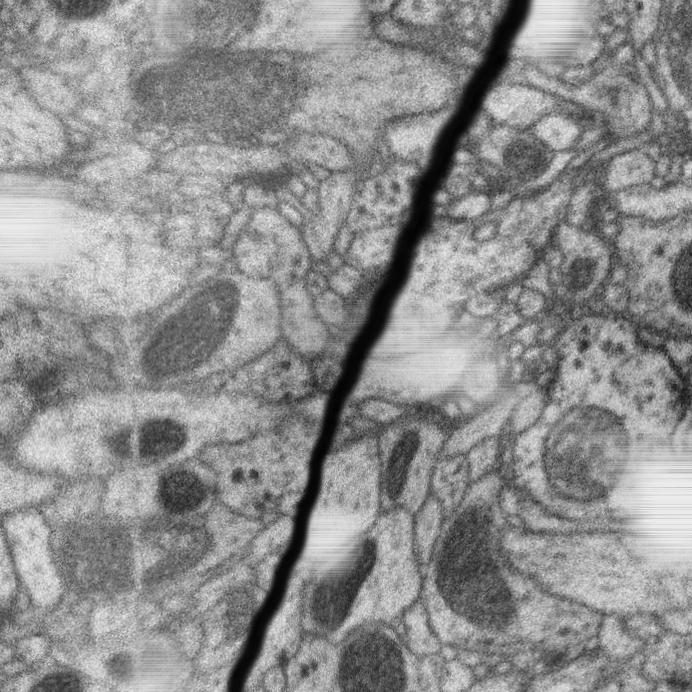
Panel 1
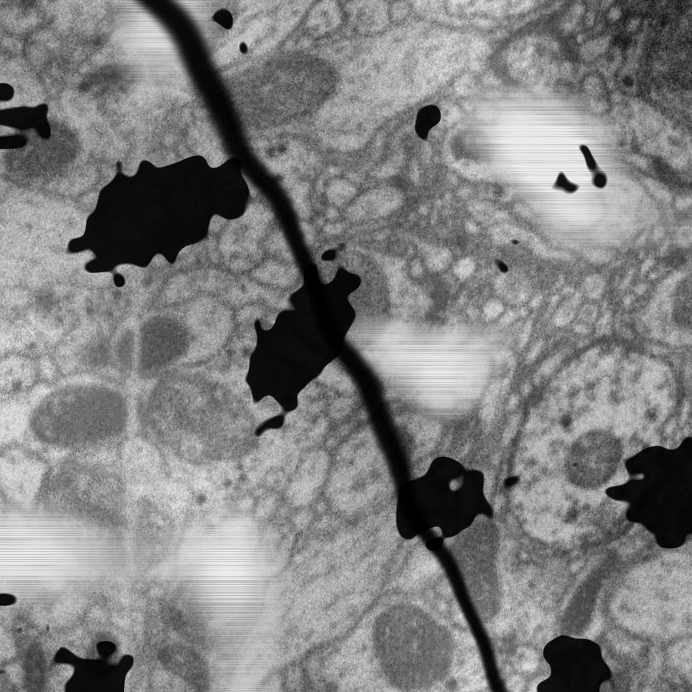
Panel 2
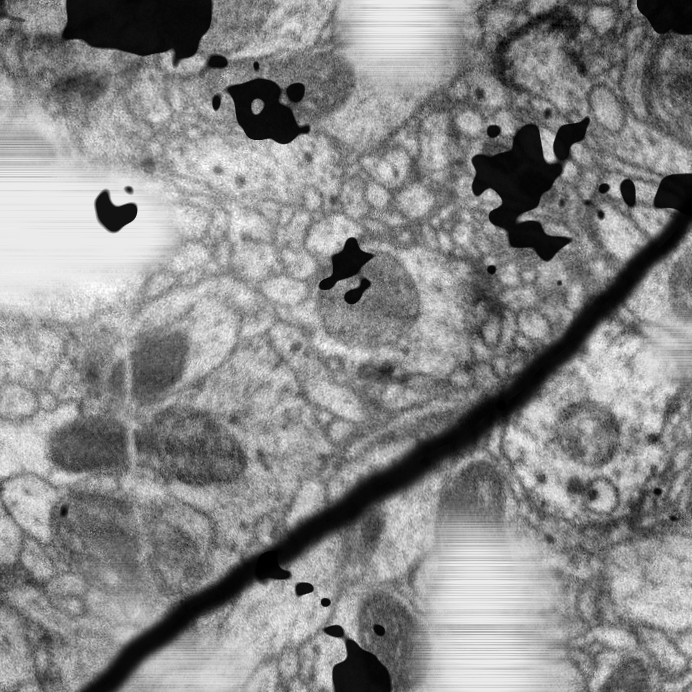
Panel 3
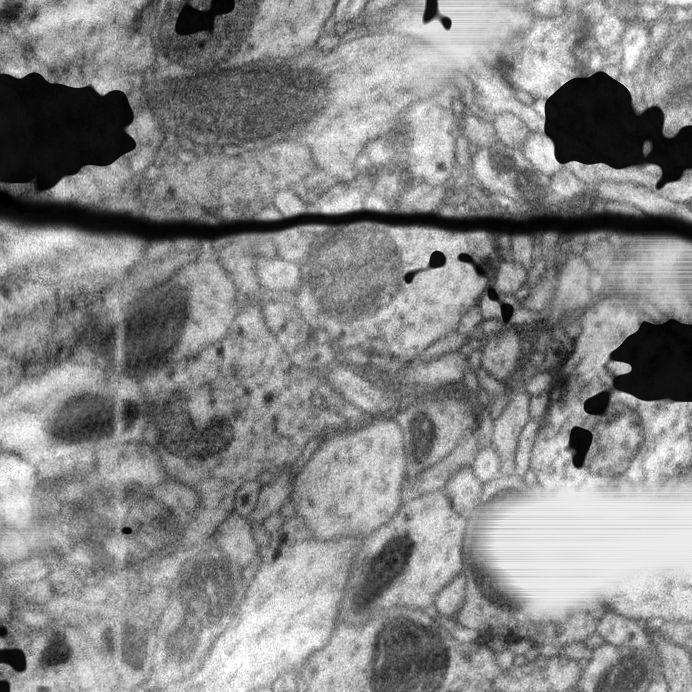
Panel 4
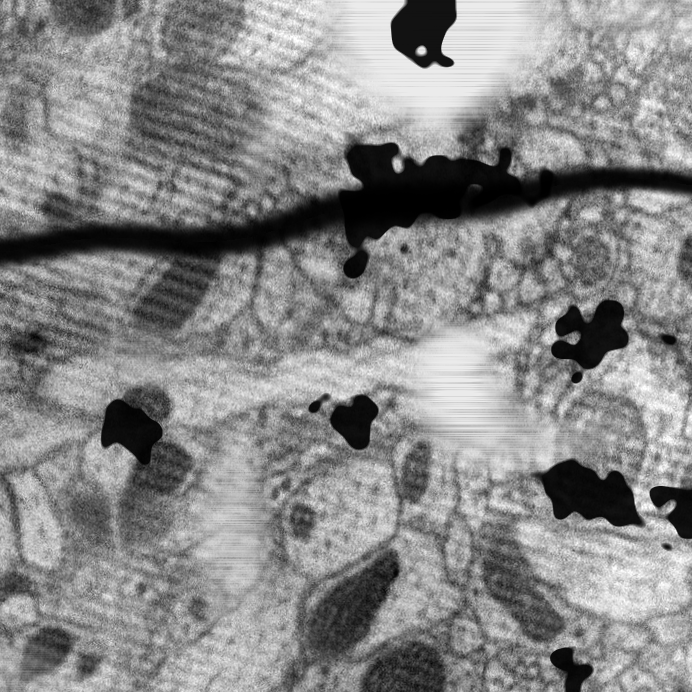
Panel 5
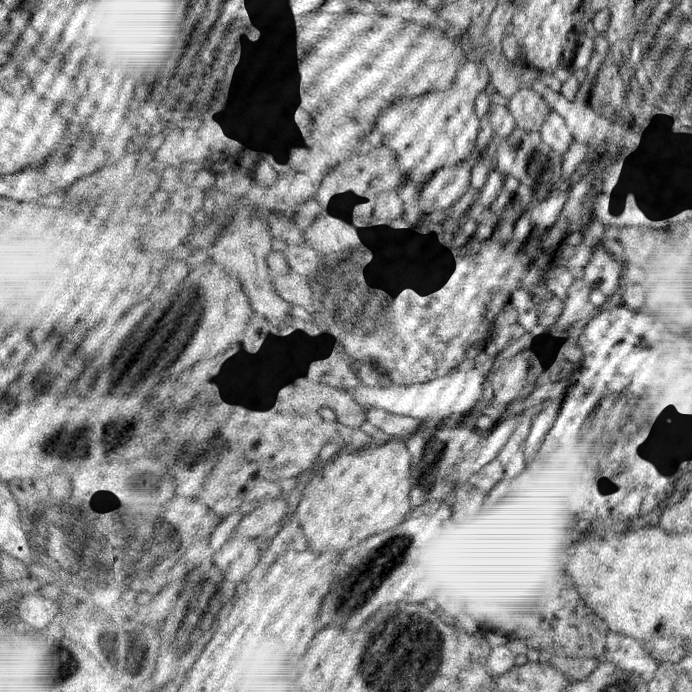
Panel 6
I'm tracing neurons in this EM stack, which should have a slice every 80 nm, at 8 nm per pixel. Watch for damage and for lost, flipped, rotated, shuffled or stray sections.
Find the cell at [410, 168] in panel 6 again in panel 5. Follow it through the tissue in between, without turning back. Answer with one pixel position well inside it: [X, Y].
[441, 147]

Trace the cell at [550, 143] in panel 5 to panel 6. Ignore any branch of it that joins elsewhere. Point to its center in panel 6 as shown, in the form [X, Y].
[528, 109]

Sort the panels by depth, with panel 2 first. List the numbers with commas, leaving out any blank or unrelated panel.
2, 3, 4, 6, 1, 5

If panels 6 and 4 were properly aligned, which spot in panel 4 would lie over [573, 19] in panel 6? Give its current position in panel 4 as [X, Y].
[576, 50]

